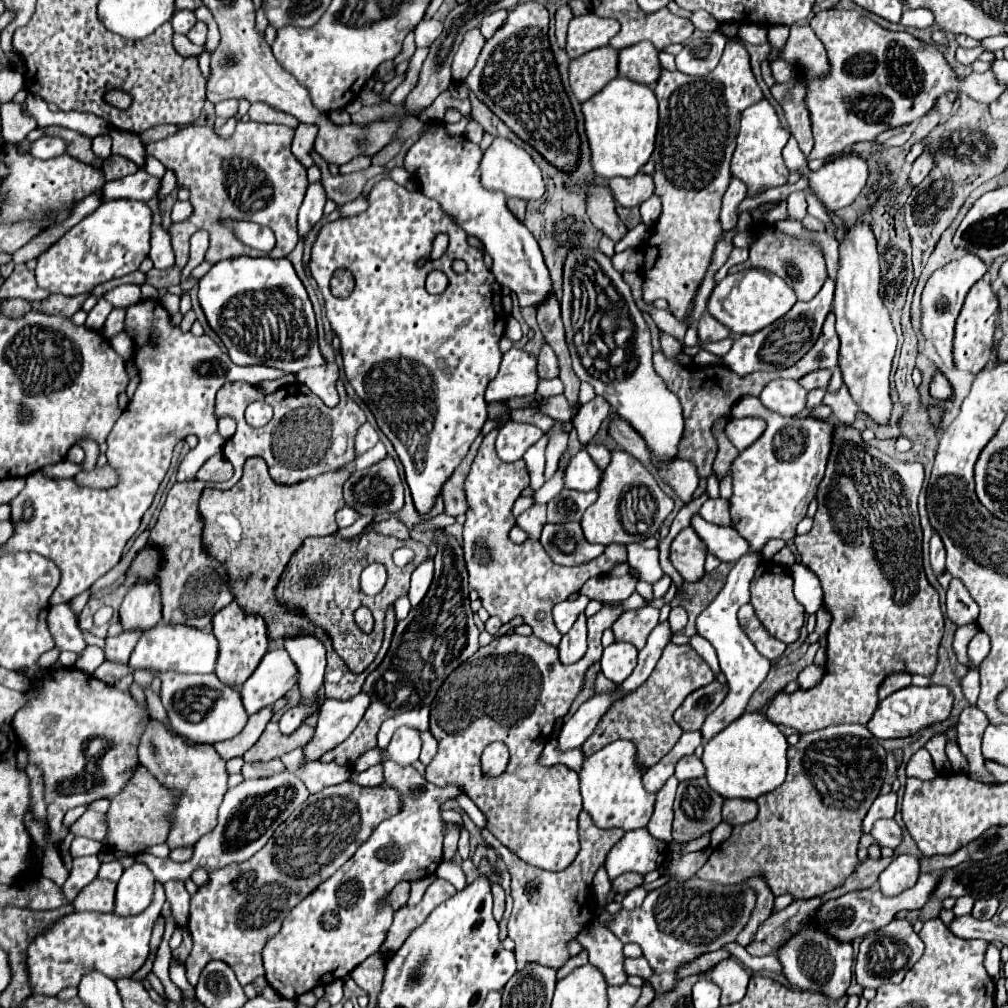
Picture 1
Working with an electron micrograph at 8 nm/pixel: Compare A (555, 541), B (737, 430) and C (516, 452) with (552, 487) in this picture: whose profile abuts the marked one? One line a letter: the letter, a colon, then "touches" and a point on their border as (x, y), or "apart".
A: apart
B: apart
C: apart

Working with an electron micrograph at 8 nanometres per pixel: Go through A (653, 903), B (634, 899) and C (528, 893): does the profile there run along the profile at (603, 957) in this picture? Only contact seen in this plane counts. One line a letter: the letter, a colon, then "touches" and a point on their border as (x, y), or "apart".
A: touches (615, 935)
B: apart
C: touches (582, 930)

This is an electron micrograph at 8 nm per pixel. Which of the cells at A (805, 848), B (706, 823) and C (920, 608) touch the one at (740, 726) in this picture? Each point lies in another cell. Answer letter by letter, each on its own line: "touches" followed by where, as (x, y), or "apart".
A: touches (784, 778)
B: touches (712, 788)
C: touches (769, 719)

